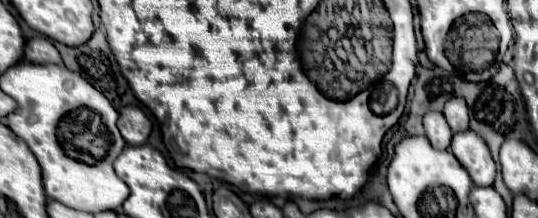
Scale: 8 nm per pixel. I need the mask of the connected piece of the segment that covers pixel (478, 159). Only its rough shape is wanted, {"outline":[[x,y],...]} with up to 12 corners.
{"outline":[[474,131],[452,137],[452,153],[474,185],[492,187],[496,163]]}

